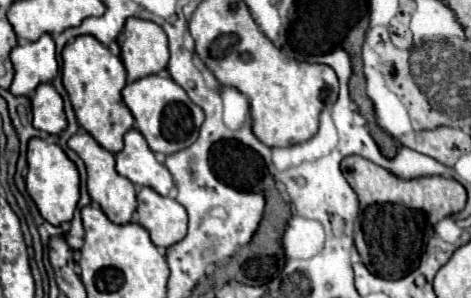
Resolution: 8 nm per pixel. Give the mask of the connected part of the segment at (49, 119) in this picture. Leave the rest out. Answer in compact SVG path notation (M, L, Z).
M40 84L36 88L36 94L32 98L32 114L34 128L48 134L60 134L68 126L62 96L52 84Z

